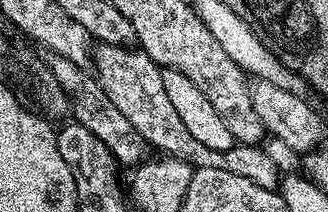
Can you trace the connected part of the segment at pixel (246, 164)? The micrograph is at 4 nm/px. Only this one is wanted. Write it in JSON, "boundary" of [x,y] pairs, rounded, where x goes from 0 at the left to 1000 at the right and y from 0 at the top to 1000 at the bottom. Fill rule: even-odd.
{"boundary":[[[293,212],[284,236],[287,363],[302,410],[345,472],[345,509],[405,585],[405,604],[448,670],[463,712],[512,745],[570,764],[582,788],[674,792],[674,811],[710,811],[710,830],[747,830],[811,896],[854,873],[857,816],[802,698],[777,679],[704,679],[695,708],[652,708],[607,651],[582,637],[564,561],[546,542],[509,406],[497,392],[500,335],[436,236],[399,217]]]}

